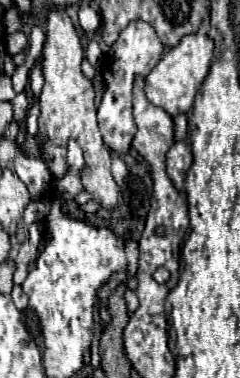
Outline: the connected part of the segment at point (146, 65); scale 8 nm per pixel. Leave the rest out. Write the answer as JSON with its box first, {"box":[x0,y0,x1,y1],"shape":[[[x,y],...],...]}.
{"box":[98,20,164,154],"shape":[[[142,20],[130,22],[118,36],[118,40],[110,46],[104,64],[102,64],[102,76],[106,82],[106,92],[102,96],[100,108],[98,108],[98,124],[100,132],[104,136],[104,142],[118,154],[126,154],[130,148],[130,142],[136,134],[136,124],[132,118],[132,86],[138,76],[146,76],[162,58],[164,46],[154,32],[154,28]]]}

